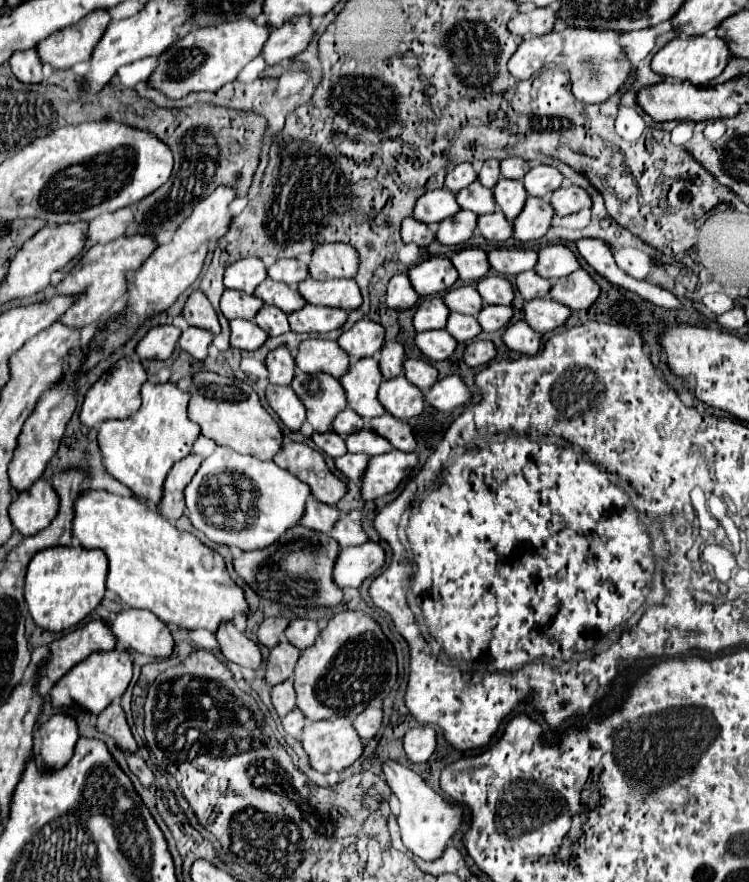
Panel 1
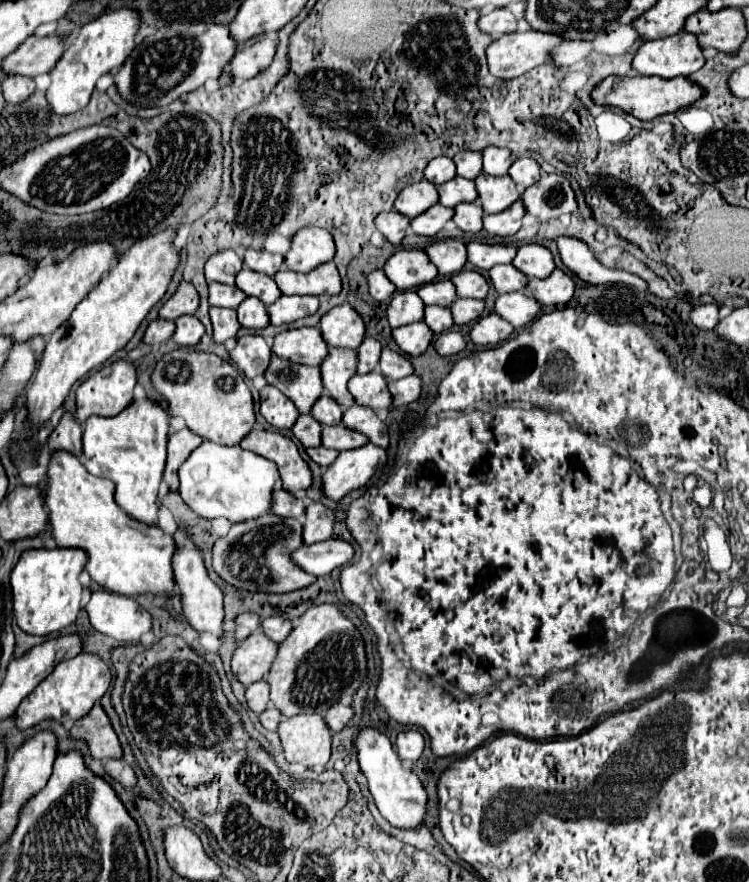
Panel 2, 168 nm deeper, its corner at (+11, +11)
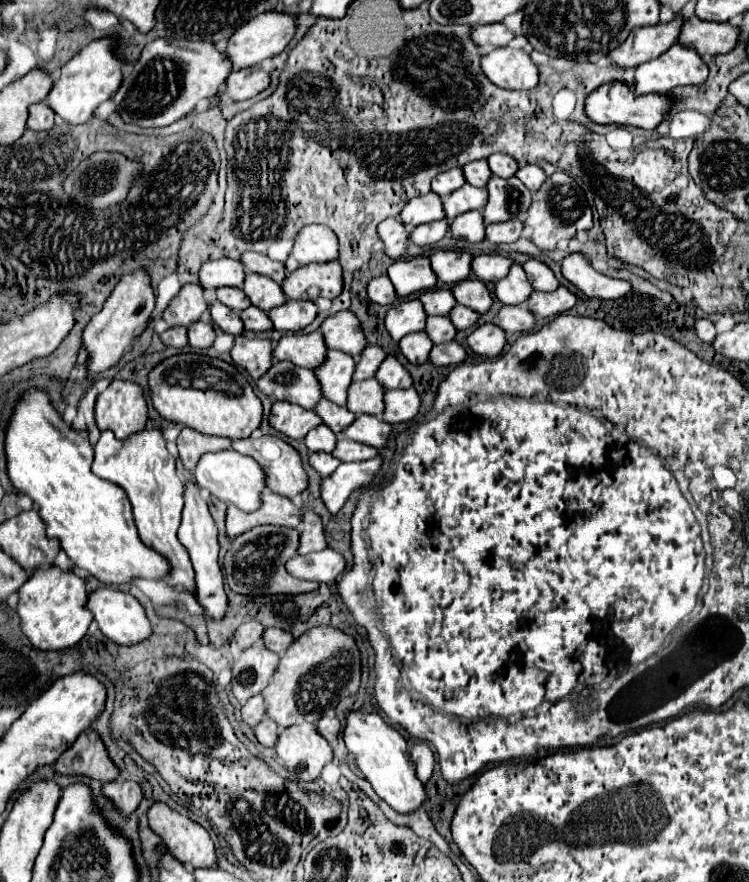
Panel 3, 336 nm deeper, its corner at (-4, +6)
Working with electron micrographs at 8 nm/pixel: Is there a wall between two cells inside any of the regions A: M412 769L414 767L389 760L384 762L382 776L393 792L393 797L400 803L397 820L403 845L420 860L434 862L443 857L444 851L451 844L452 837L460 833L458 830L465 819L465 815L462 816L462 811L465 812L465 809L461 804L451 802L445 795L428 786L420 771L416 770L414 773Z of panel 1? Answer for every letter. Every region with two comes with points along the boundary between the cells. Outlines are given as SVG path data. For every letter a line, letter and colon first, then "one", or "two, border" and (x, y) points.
A: one

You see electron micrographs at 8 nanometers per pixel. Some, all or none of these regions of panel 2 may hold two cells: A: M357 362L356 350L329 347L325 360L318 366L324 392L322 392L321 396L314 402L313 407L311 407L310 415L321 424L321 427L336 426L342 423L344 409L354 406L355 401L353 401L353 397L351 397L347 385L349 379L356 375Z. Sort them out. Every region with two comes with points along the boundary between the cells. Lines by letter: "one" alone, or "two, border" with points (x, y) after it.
A: two, border (324, 391), (334, 400), (343, 409)

